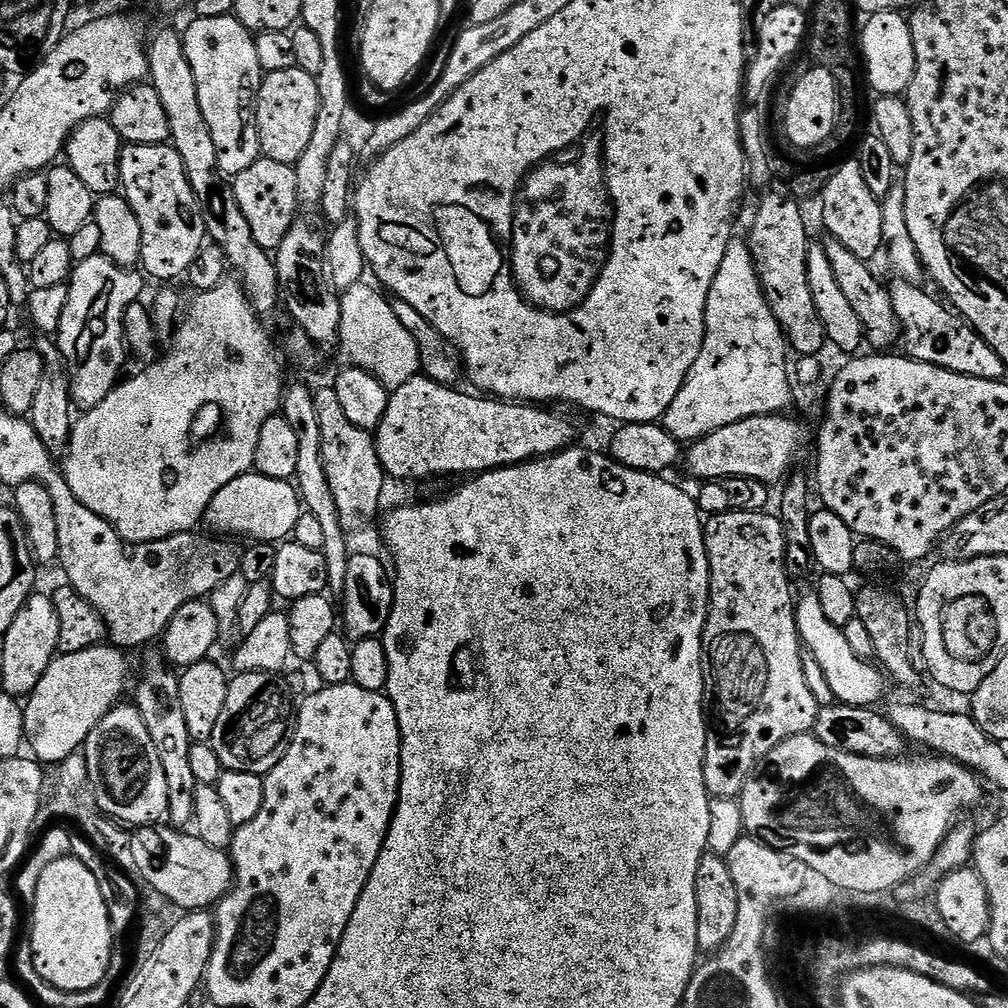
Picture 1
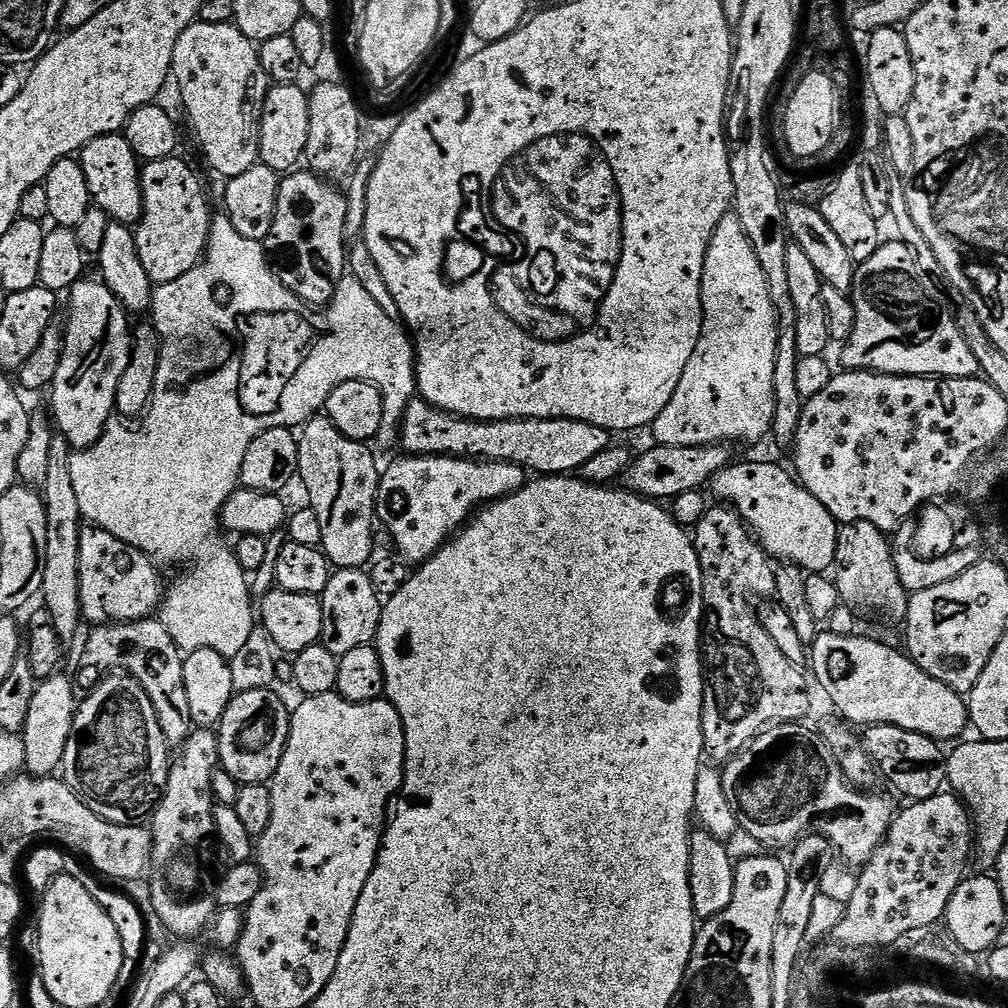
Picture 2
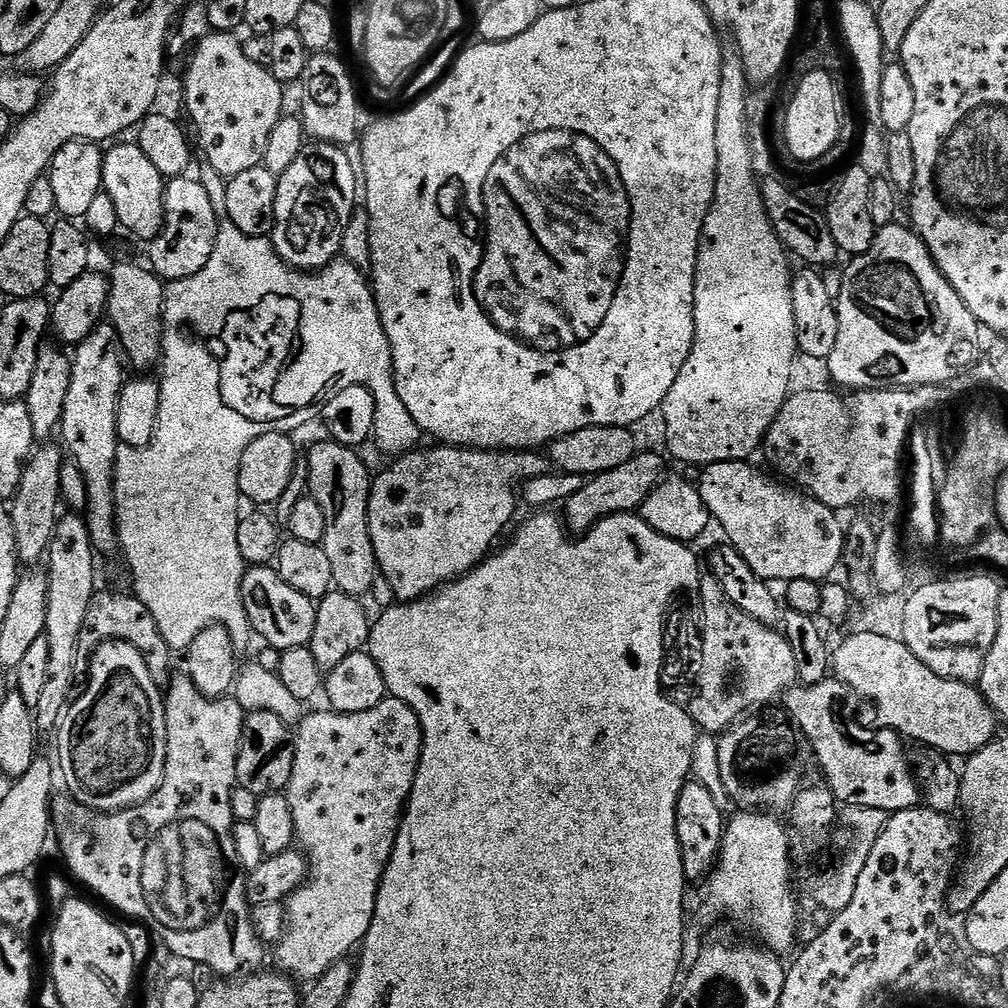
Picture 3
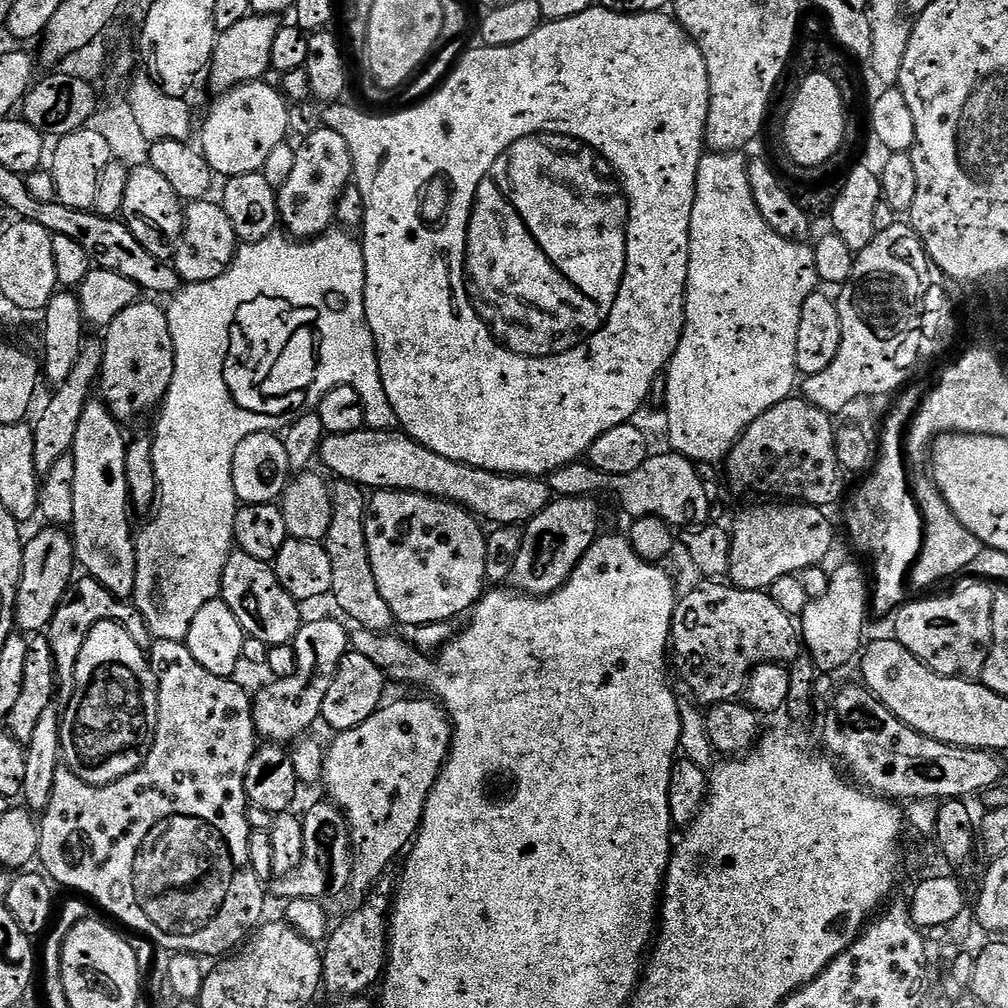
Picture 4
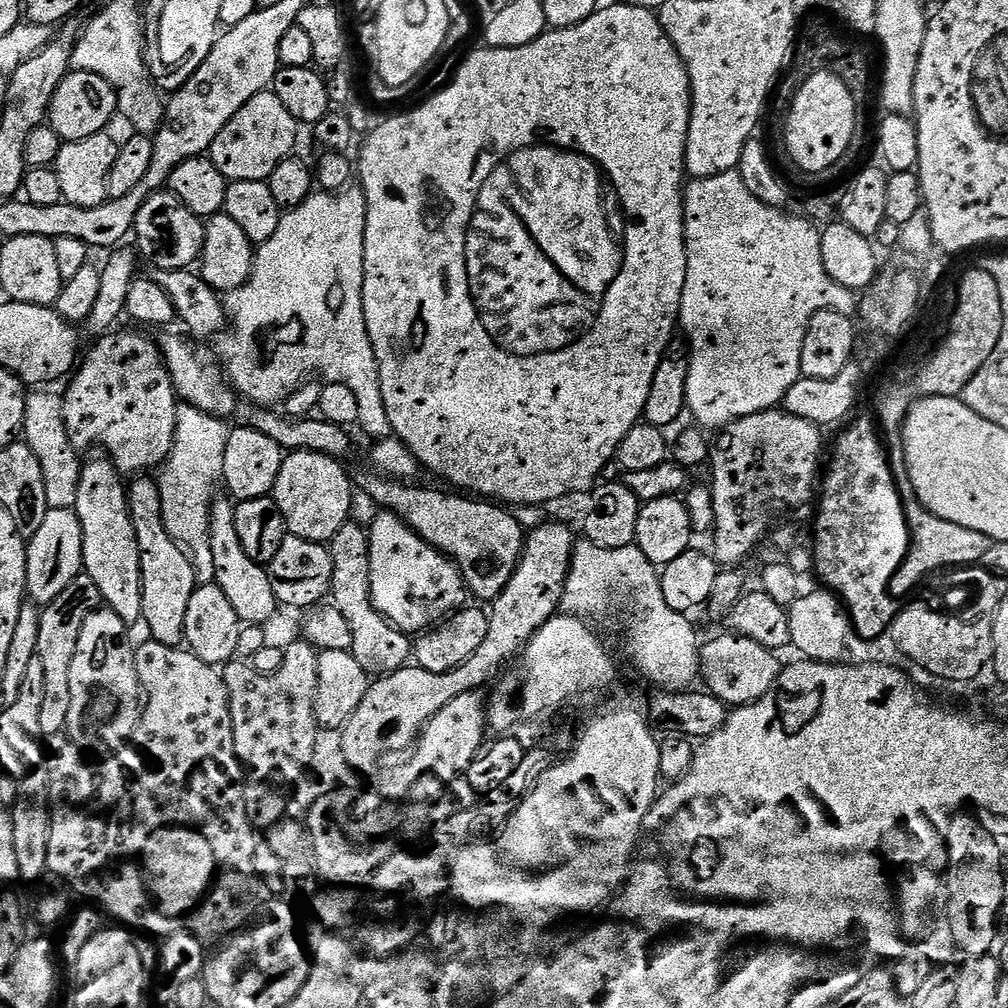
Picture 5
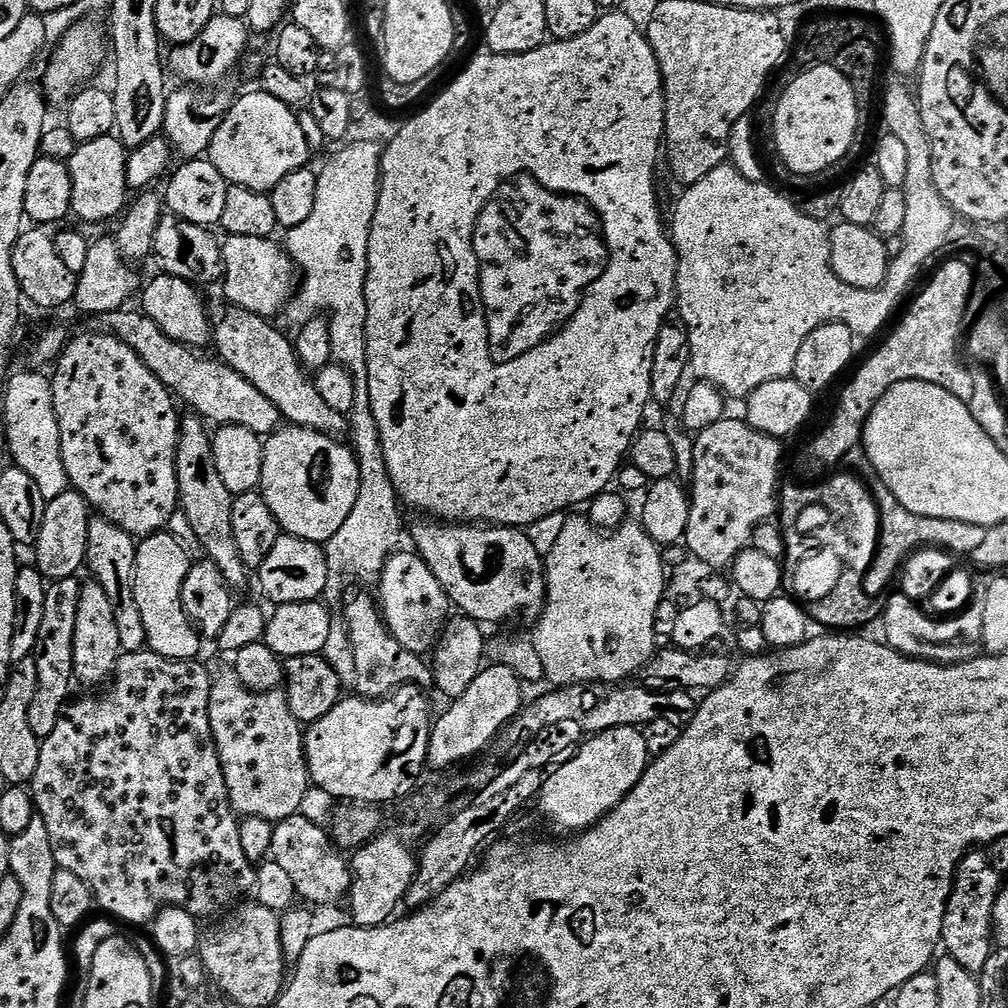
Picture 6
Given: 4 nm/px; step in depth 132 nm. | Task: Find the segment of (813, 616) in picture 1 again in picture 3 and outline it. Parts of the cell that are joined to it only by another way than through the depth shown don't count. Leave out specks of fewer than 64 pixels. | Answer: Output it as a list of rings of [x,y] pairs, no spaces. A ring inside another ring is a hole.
[[[857,630],[848,636],[830,656],[830,672],[835,679],[842,681],[853,693],[869,696],[876,703],[875,723],[881,728],[890,728],[893,732],[909,741],[917,740],[920,746],[928,750],[943,752],[949,758],[967,758],[986,747],[998,736],[996,724],[998,717],[992,707],[984,701],[979,687],[963,684],[957,680],[947,680],[934,670],[930,670],[918,657],[904,645],[904,641],[895,641],[882,634]]]

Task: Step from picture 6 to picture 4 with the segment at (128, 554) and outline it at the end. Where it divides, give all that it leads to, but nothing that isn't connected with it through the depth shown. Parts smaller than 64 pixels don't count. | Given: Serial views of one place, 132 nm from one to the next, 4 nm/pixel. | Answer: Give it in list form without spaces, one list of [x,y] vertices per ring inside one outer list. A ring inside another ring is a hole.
[[[99,398],[89,399],[82,410],[82,422],[78,422],[78,434],[74,434],[72,458],[72,523],[70,535],[76,550],[76,562],[87,575],[94,577],[110,594],[127,601],[136,590],[136,541],[134,527],[128,521],[130,501],[126,480],[126,454],[129,441],[124,438],[121,421],[112,415],[107,404]]]

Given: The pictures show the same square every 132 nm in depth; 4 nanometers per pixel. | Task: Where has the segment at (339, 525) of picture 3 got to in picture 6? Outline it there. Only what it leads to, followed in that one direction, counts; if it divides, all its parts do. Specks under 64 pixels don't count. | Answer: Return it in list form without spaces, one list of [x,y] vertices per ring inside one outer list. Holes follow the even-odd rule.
[[[349,591],[343,597],[343,623],[348,629],[348,637],[354,650],[356,683],[354,692],[366,700],[382,700],[398,691],[403,684],[417,684],[425,690],[433,687],[433,669],[424,656],[414,654],[394,638],[394,634],[384,622],[377,601],[368,592]]]

